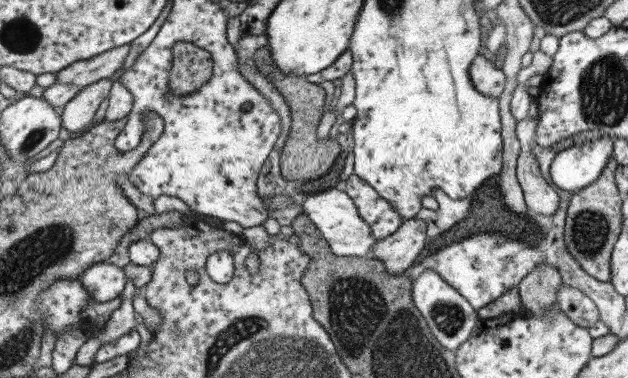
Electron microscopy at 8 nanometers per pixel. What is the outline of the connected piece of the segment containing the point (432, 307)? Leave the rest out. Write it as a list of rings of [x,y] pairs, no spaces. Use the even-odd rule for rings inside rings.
[[[425,269],[412,281],[412,299],[419,312],[425,317],[437,342],[450,351],[455,352],[471,336],[481,319],[469,301],[433,269]]]

